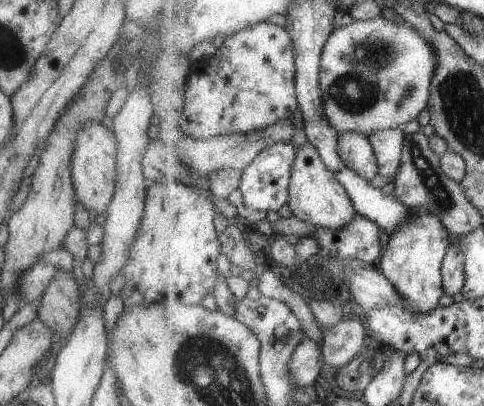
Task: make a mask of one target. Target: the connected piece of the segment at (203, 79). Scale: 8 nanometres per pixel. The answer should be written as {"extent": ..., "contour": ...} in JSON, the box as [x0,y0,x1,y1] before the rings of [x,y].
{"extent":[169,22,300,139],"contour":[[[262,22],[224,39],[223,47],[207,59],[209,67],[196,68],[188,77],[184,92],[185,106],[179,122],[169,132],[180,132],[195,138],[210,139],[216,136],[247,134],[271,128],[278,122],[291,120],[300,108],[296,93],[296,46],[288,29]]]}

